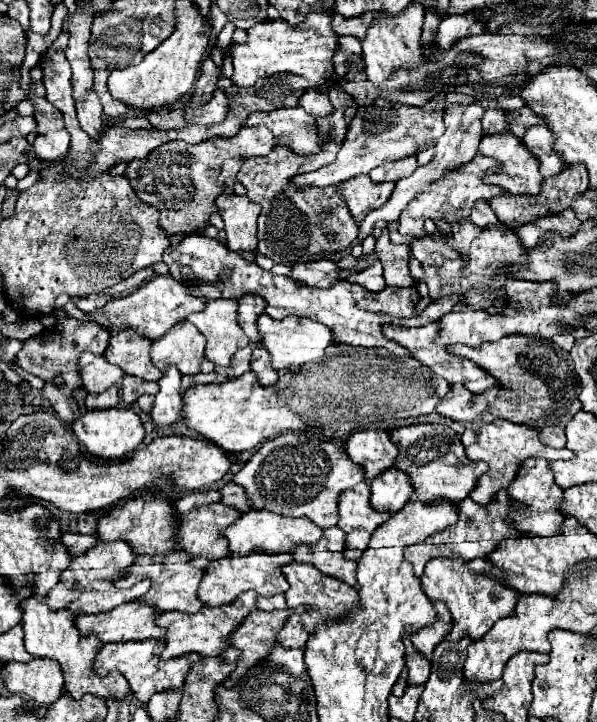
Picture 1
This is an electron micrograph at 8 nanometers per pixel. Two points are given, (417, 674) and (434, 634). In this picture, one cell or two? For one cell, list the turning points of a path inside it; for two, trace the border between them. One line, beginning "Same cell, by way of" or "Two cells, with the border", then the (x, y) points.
Two cells, with the border (409, 638), (412, 641), (413, 647), (416, 648), (416, 650), (420, 652), (421, 655), (424, 655), (425, 659), (431, 661)

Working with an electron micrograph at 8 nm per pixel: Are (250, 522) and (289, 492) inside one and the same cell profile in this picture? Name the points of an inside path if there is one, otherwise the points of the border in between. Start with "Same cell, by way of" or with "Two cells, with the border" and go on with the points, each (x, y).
Two cells, with the border (253, 509), (268, 509), (270, 512), (280, 513), (289, 517), (307, 516), (316, 526), (324, 529)

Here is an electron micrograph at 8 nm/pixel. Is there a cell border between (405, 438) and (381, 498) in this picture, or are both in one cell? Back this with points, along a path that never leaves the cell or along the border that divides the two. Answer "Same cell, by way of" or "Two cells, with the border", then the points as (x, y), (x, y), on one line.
Two cells, with the border (395, 467), (402, 470), (402, 472), (405, 472), (408, 475), (408, 478), (411, 478), (412, 486), (414, 487), (414, 493), (411, 499)

